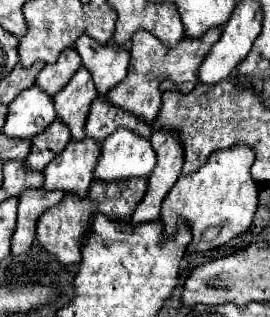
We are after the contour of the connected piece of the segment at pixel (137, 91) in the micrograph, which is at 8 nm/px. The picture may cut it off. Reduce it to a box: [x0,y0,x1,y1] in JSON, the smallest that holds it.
[105,28,221,122]

